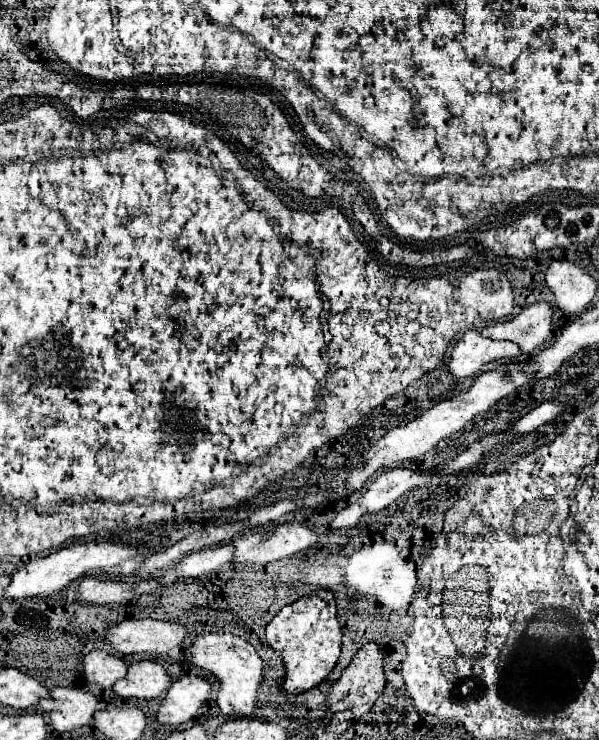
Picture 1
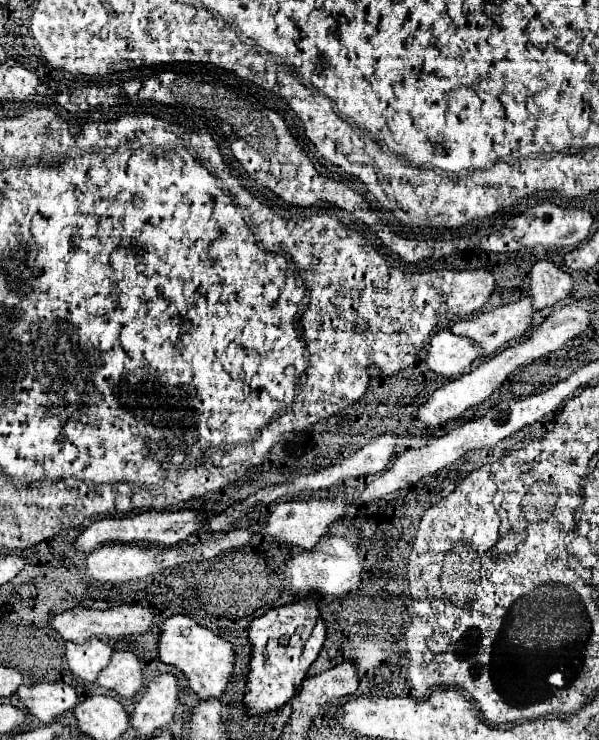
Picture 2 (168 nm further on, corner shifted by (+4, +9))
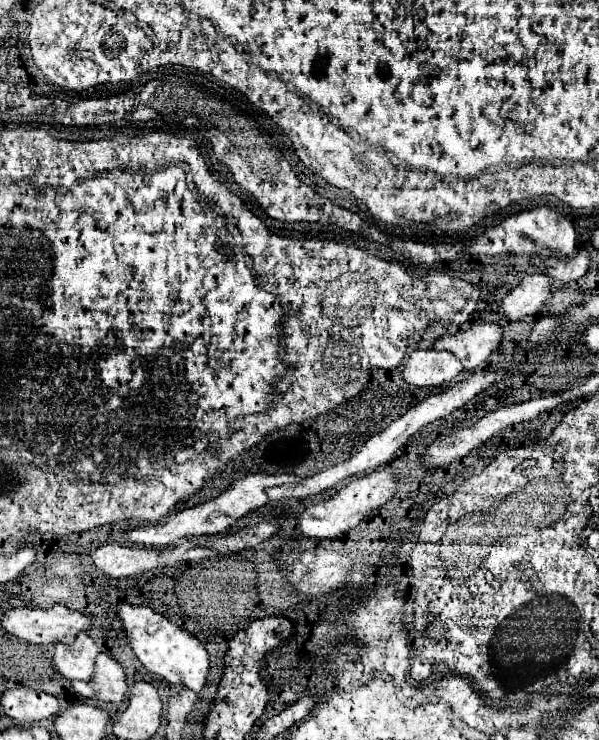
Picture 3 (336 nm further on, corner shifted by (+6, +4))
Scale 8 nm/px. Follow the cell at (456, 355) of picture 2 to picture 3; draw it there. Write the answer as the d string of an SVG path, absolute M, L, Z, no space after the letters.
M419 349L409 355L409 361L403 367L403 381L413 387L437 387L447 383L463 373L459 361L455 361L453 353L435 351L435 349Z

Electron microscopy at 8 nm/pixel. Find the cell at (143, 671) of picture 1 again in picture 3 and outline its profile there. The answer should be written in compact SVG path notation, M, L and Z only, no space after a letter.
M99 653L99 657L95 659L95 675L91 677L91 681L73 681L71 689L77 697L121 703L127 693L127 681L123 667L107 653Z

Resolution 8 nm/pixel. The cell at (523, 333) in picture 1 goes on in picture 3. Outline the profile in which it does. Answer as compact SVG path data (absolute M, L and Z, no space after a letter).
M481 323L455 335L439 337L433 343L433 349L453 353L465 369L477 369L499 347L501 333L503 331L497 323Z

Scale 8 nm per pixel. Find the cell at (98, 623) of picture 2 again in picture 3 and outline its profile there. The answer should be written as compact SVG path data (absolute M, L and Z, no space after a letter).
M53 605L49 609L17 607L1 617L1 627L29 643L63 641L71 645L77 633L89 629L89 619L65 605Z

